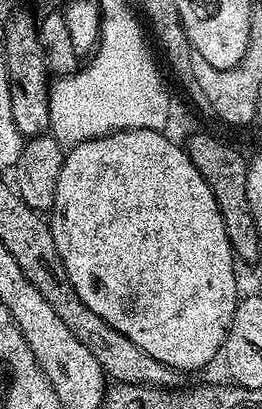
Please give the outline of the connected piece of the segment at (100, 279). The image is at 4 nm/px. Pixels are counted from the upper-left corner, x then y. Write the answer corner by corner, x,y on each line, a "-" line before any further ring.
131,129
116,131
98,139
83,141
78,147
68,148
63,169
59,173
59,185
55,189
55,201
47,222
55,237
55,249
59,249
59,257
63,257
67,277
71,277
71,285
75,285
75,293
83,297
83,305
87,305
91,313
103,317
107,325
119,329
123,337
131,337
131,341
135,341
139,349
151,353
155,361
163,361
163,365
171,365
176,371
188,373
207,366
216,355
218,358
222,354
225,338
239,302
237,271
233,268
235,249
227,237
225,218
221,216
221,210
207,181
203,181
199,169
195,169
184,146
180,142
172,143
167,136
165,131

